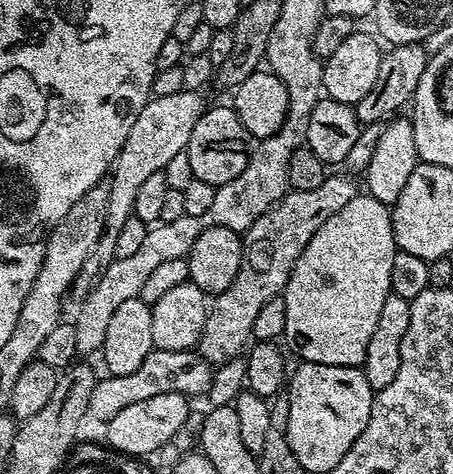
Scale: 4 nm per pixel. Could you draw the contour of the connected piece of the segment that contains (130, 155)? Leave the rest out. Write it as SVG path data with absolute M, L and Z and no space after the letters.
M186 89L174 92L174 96L158 96L149 98L147 104L138 112L138 120L130 128L130 136L126 136L126 144L122 144L122 152L118 152L116 161L112 164L110 177L107 179L108 211L106 224L98 244L82 264L82 272L74 280L70 294L76 300L82 300L98 284L98 280L106 272L106 268L115 258L115 246L118 234L122 231L123 224L133 215L134 199L141 185L154 172L164 170L166 164L178 152L187 150L190 132L194 132L194 124L198 124L200 117L206 109L205 95L201 91L188 91Z

